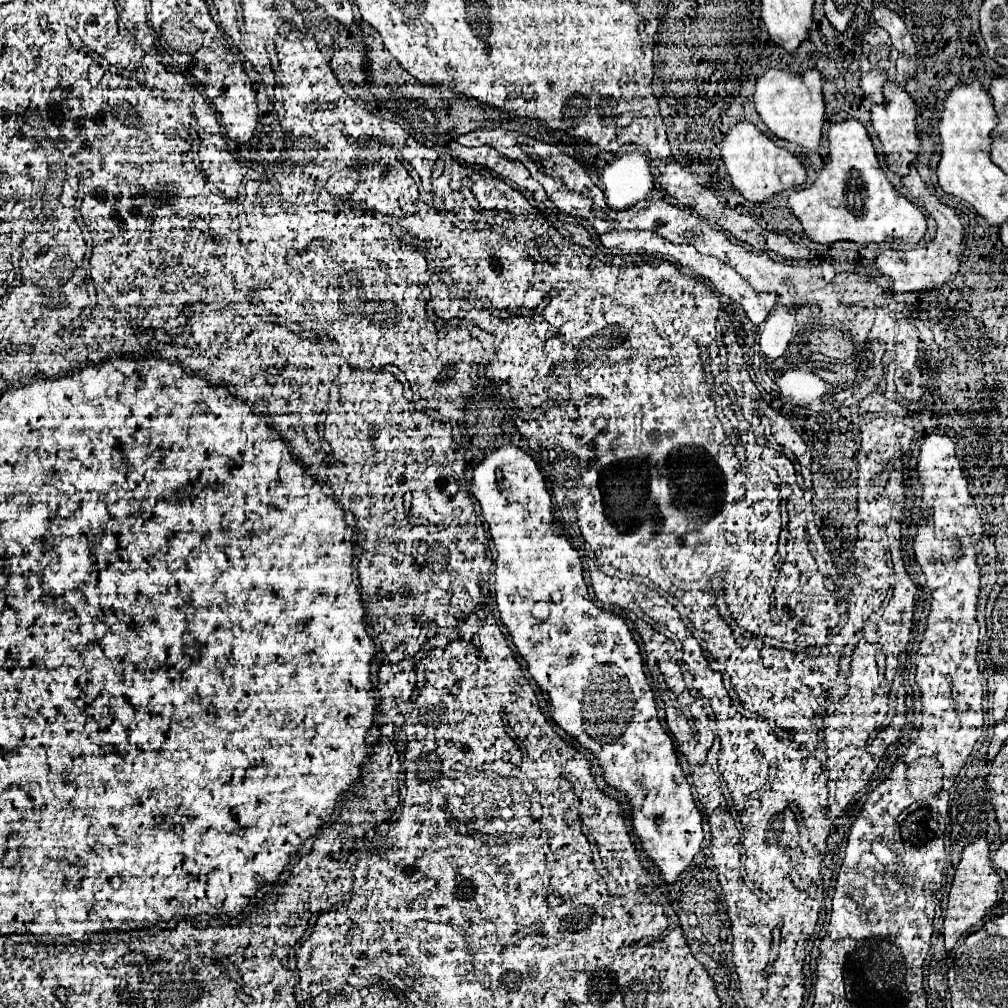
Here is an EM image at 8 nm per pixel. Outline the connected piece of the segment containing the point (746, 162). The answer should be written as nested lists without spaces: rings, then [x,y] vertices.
[[[738,122],[730,128],[728,136],[722,140],[722,160],[726,164],[734,188],[746,200],[756,204],[764,204],[772,196],[788,188],[798,188],[806,182],[806,170],[802,162],[790,152],[786,152],[784,148],[778,148],[754,124],[748,122]]]

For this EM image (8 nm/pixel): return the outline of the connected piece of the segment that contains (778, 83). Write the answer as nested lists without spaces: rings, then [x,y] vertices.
[[[768,70],[756,82],[754,104],[762,122],[774,136],[804,146],[812,154],[820,150],[822,124],[826,122],[826,108],[818,70],[808,70],[804,76],[782,70]]]

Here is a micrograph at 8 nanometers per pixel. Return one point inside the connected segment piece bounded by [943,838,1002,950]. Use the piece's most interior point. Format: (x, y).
(976, 889)

